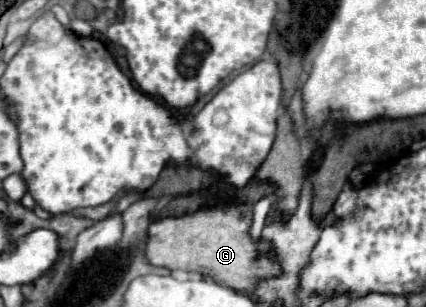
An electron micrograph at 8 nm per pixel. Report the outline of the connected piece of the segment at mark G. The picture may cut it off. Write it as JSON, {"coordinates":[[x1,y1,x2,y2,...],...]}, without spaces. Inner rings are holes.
{"coordinates":[[224,205,202,209,194,215,168,217,150,223,146,241,146,261,154,267,166,267,170,271,182,269,188,273,200,273,214,279,218,285,252,291,258,279,276,275,278,265,266,259,268,245,262,241,252,241,248,235,252,223,252,211,246,205]]}

